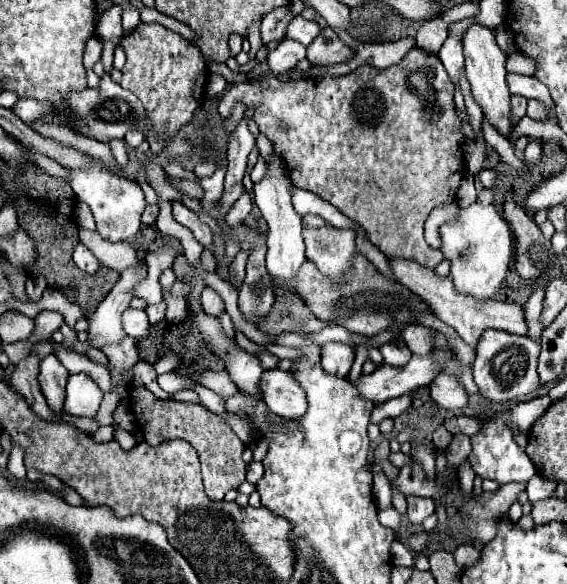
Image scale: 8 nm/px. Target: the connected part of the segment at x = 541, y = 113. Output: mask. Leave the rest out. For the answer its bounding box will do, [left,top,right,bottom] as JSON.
[526,99,548,121]

